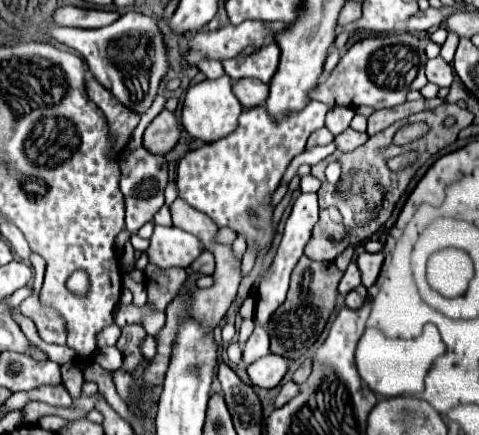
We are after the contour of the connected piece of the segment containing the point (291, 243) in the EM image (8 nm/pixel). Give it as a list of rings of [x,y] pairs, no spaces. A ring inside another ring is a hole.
[[[302,193],[294,201],[294,207],[292,207],[292,213],[286,221],[276,257],[274,257],[274,261],[266,273],[266,279],[258,287],[258,295],[256,295],[256,323],[258,325],[266,325],[270,321],[270,317],[274,315],[274,311],[284,303],[288,283],[290,283],[290,273],[296,267],[298,259],[304,255],[304,247],[310,241],[310,235],[312,235],[312,229],[316,223],[318,223],[318,197],[316,197],[316,193]]]

